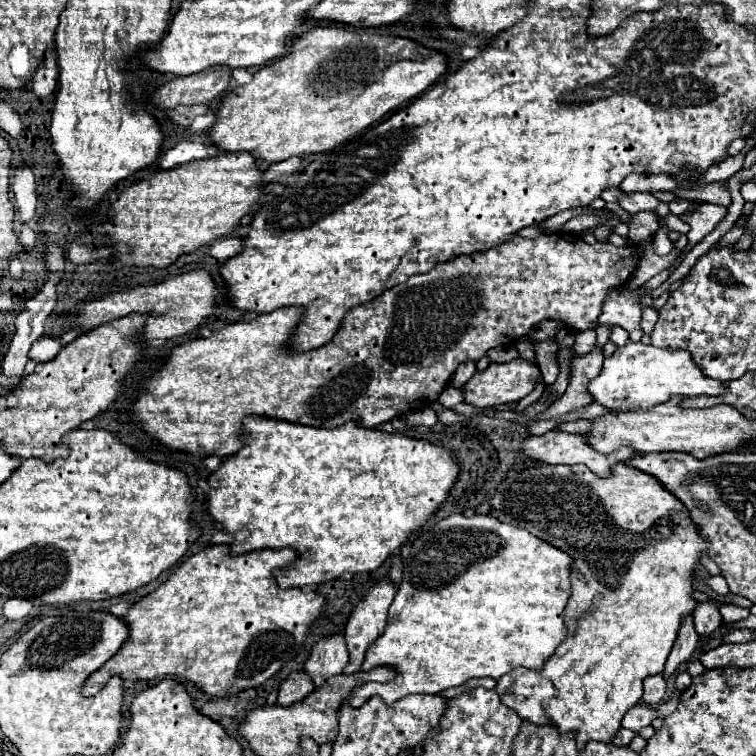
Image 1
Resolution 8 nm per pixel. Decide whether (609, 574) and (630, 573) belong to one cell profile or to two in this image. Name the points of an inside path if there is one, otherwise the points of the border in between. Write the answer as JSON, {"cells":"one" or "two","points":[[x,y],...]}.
{"cells":"one","points":[[630,577]]}

